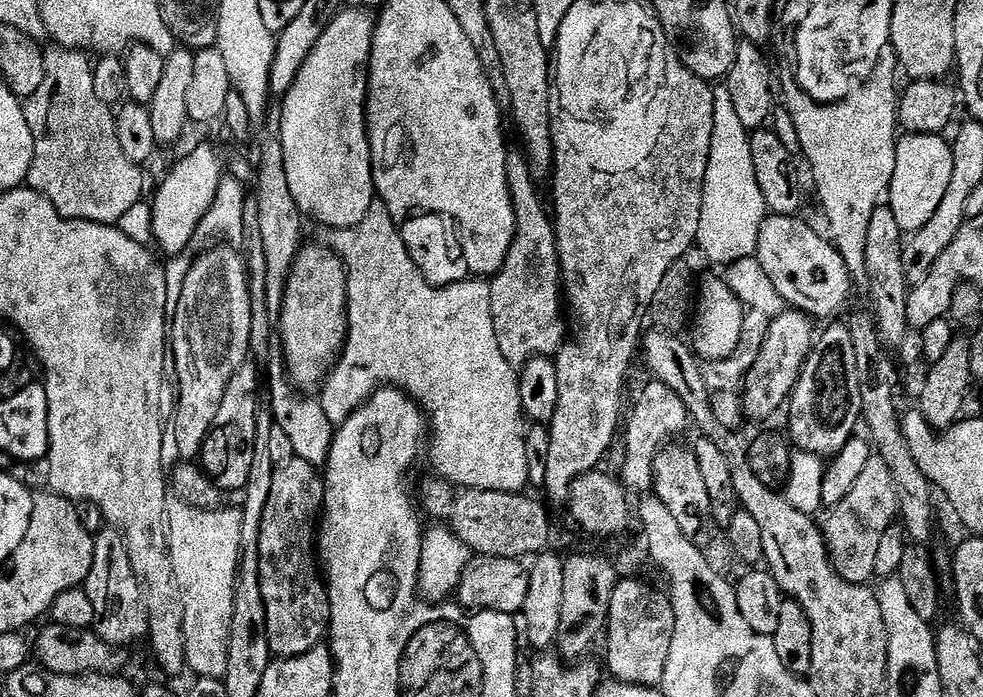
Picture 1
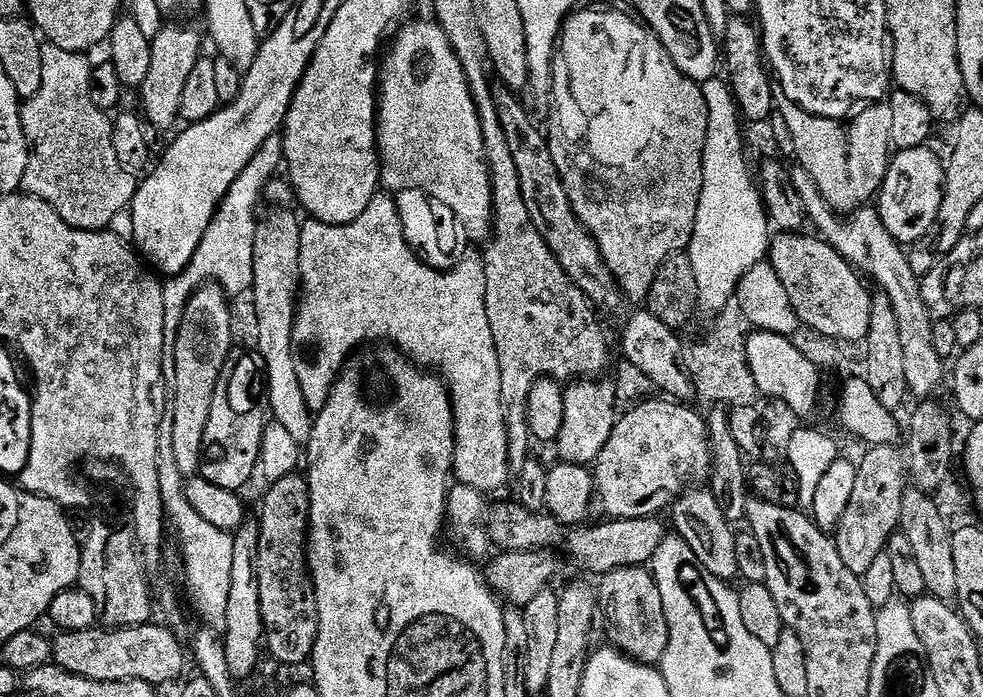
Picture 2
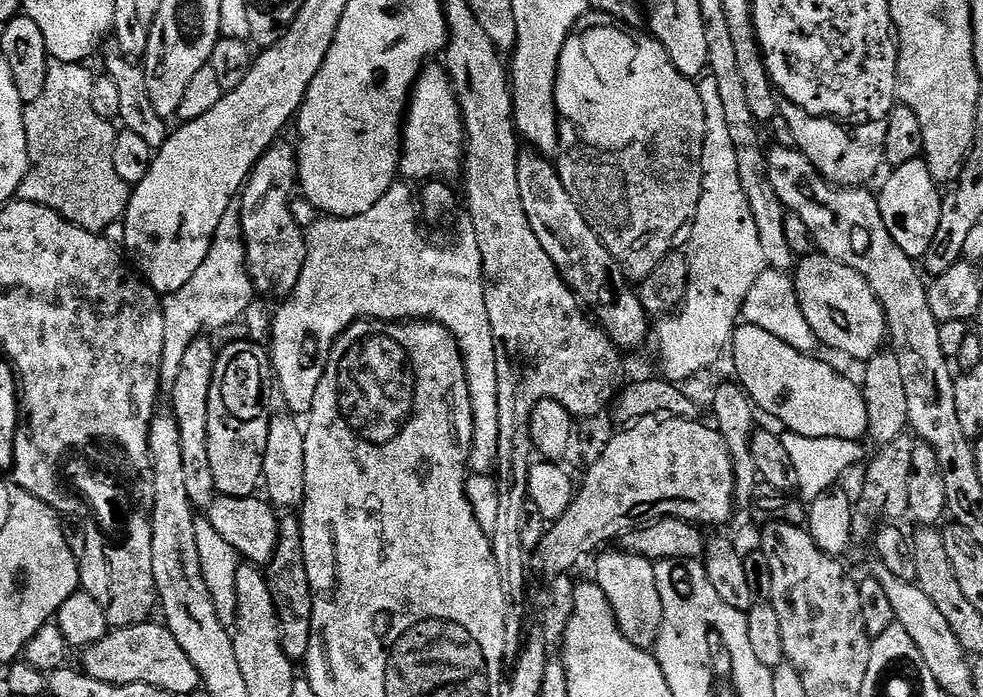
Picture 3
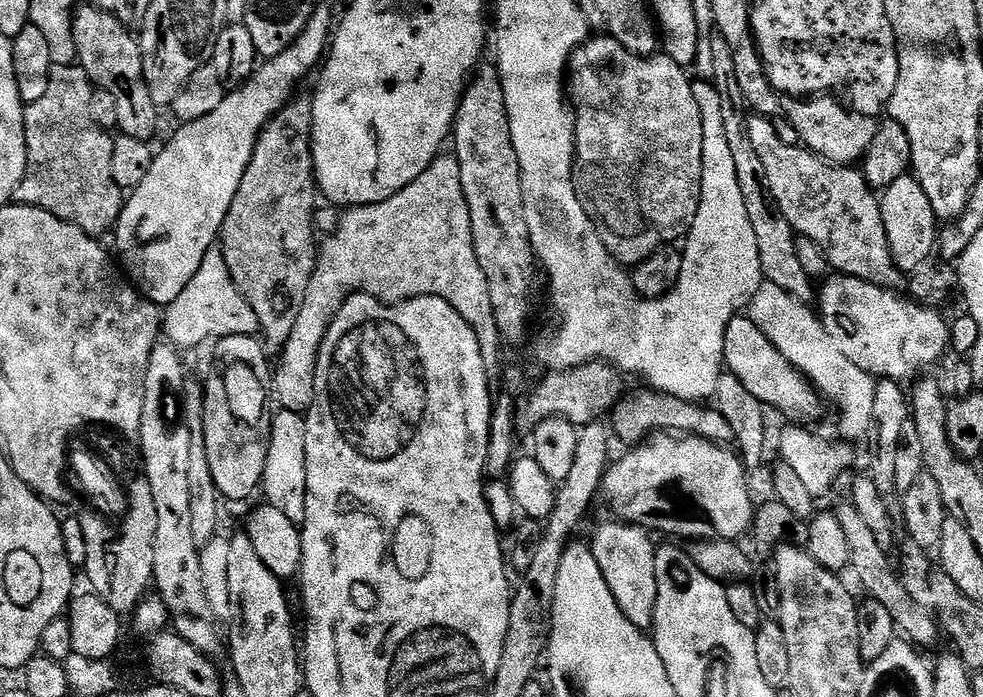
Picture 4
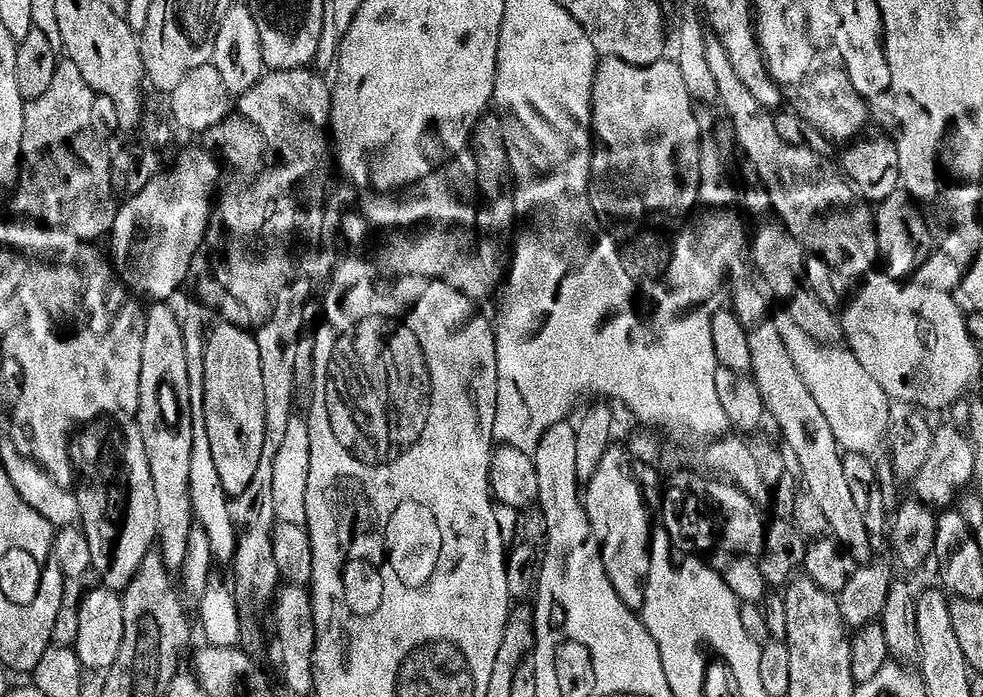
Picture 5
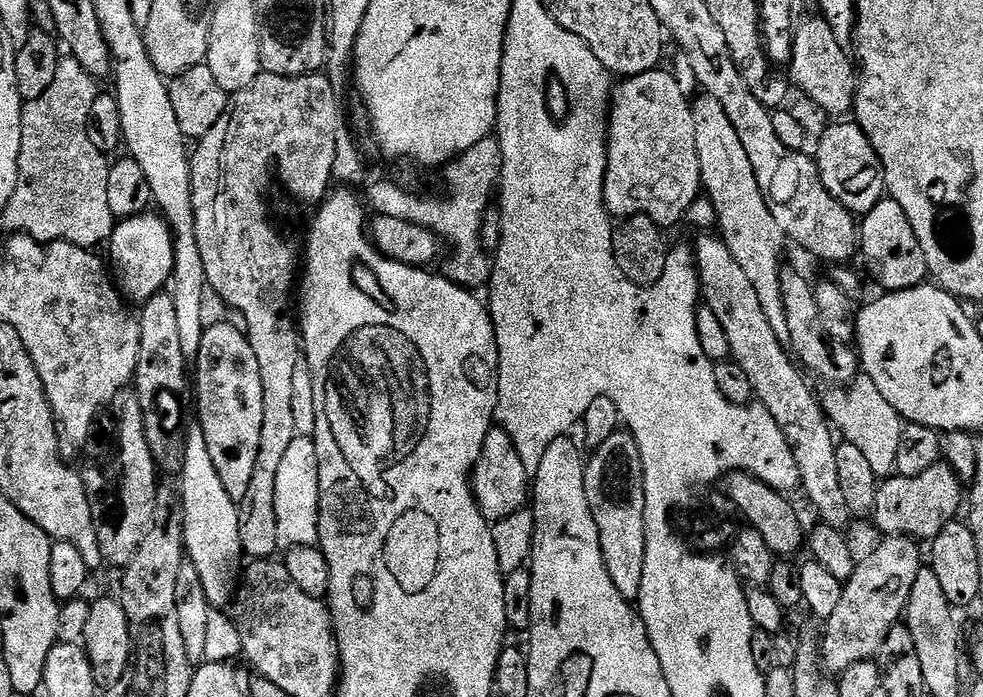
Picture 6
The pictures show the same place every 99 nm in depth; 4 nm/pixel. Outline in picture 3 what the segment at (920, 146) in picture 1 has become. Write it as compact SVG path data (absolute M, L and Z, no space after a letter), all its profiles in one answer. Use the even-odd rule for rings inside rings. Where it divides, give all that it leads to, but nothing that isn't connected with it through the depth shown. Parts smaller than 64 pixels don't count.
M917 158L897 164L891 169L884 189L878 192L882 222L886 222L886 230L890 230L890 238L902 246L902 250L912 260L919 261L930 250L930 242L934 242L934 234L938 234L938 218L942 218L941 185L930 174L928 163Z

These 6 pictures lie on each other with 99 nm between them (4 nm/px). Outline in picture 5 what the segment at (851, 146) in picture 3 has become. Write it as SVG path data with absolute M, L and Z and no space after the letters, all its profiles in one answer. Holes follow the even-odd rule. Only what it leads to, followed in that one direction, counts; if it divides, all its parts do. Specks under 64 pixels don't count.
M828 68L825 72L813 71L811 75L800 81L795 89L796 97L791 97L790 108L805 125L817 128L828 140L844 140L851 142L865 131L870 124L870 104L858 94L855 79L836 68Z

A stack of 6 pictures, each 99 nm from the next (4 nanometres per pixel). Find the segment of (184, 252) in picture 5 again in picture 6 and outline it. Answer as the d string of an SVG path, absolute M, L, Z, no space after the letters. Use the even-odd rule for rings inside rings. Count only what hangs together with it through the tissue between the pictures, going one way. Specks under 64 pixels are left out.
M152 215L130 216L127 220L119 221L112 232L110 268L115 283L129 301L147 302L152 296L165 291L172 279L175 258L172 229L163 215Z

